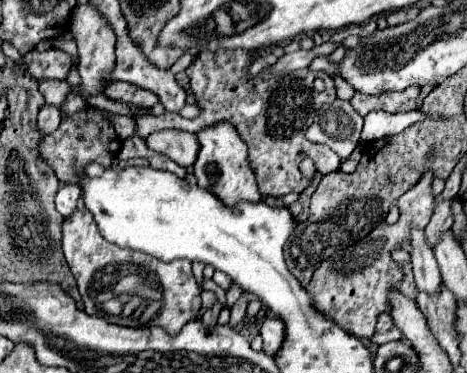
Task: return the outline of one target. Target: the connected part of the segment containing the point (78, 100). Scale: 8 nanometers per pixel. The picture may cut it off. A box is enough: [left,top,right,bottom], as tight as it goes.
[63,94,87,114]

